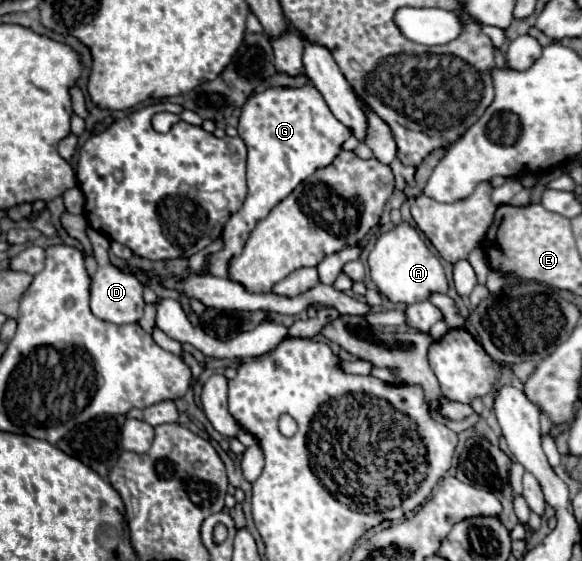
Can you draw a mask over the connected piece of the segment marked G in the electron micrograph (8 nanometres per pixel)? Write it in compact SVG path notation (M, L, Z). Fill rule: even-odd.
M306 84L300 88L268 88L260 94L250 96L242 106L238 136L248 148L248 196L244 200L244 206L224 224L224 248L206 258L210 268L202 270L202 274L228 276L230 260L242 252L256 222L266 218L268 212L314 170L328 166L340 152L342 142L352 134L348 134L348 130L340 126L328 106L324 106L324 98L320 98L320 92L312 84Z

